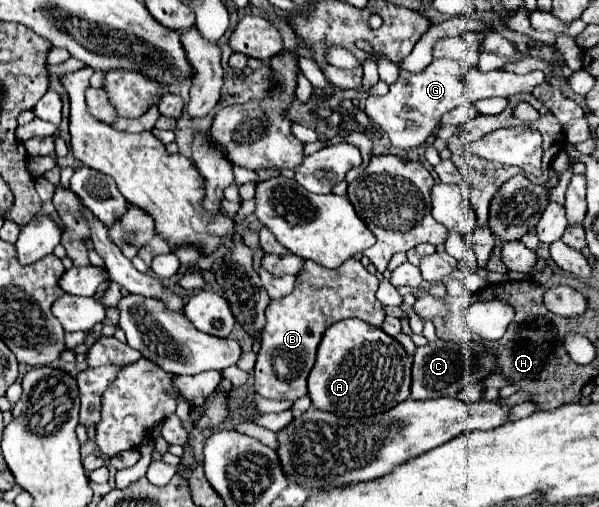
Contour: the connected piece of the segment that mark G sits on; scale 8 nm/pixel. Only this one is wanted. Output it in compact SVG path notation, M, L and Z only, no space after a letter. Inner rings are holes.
M435 58L427 68L421 72L407 72L401 70L399 78L391 84L389 94L385 96L369 96L367 98L367 116L369 120L383 130L391 146L395 148L413 148L419 144L425 144L431 132L435 130L439 118L467 102L475 102L479 98L493 98L493 96L511 96L517 92L531 92L537 84L545 80L545 74L541 70L529 72L525 76L517 76L505 70L491 70L491 72L481 72L477 66L471 68L461 68L457 60L451 58ZM407 120L415 120L415 128L407 128Z

